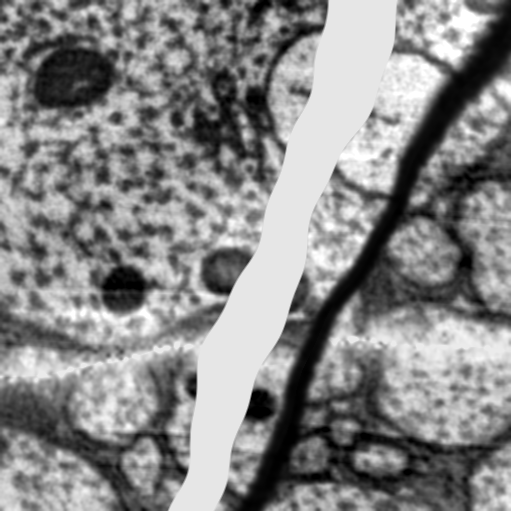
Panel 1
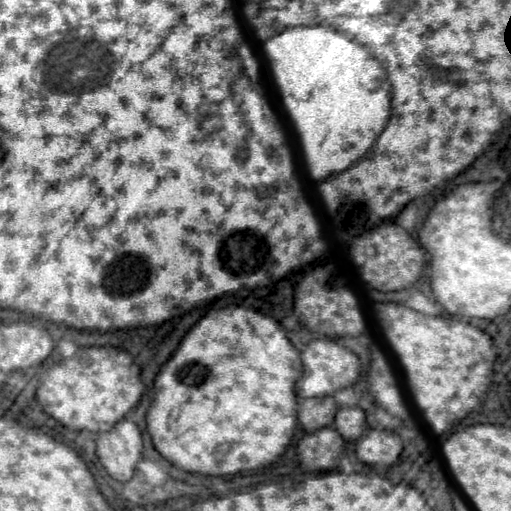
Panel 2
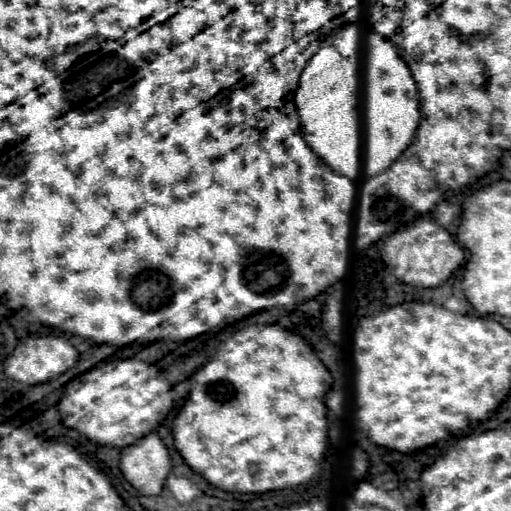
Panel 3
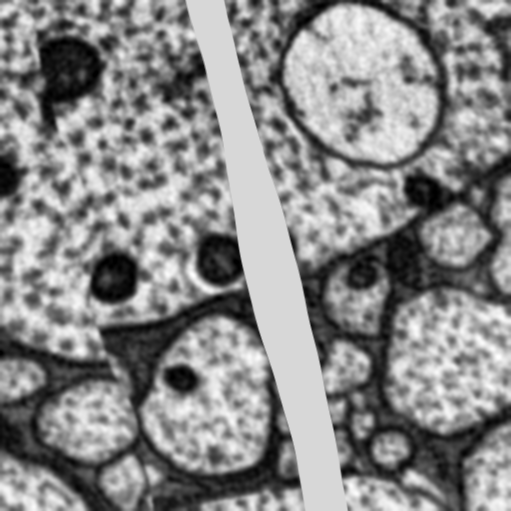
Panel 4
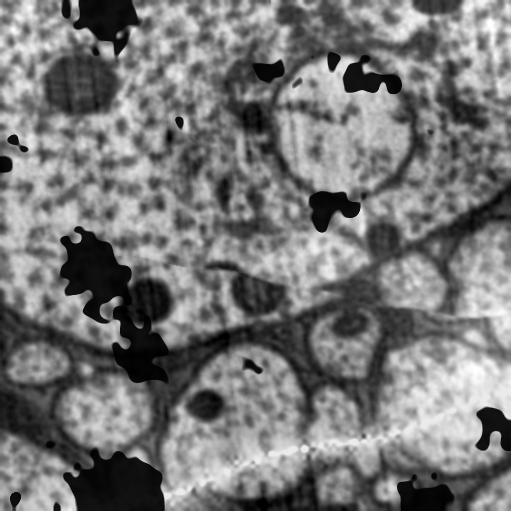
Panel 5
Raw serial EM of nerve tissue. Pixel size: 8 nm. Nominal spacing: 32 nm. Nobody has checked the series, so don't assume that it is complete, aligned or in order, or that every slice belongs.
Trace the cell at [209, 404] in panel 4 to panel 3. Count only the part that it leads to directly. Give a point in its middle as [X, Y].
[254, 426]

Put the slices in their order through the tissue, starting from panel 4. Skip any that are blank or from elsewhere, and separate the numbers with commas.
4, 3, 1, 2, 5

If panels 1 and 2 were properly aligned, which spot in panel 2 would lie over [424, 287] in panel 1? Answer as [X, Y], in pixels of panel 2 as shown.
[385, 291]

